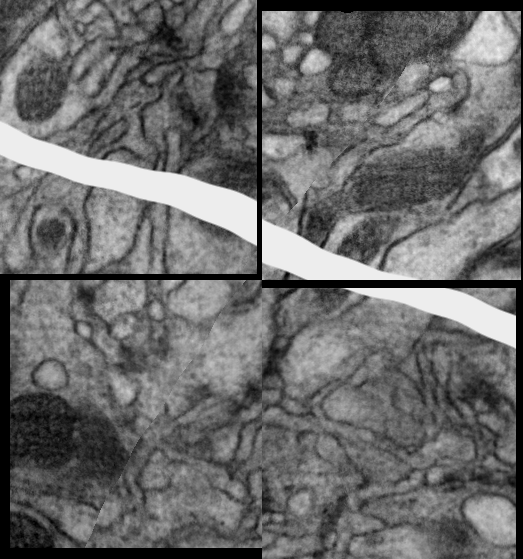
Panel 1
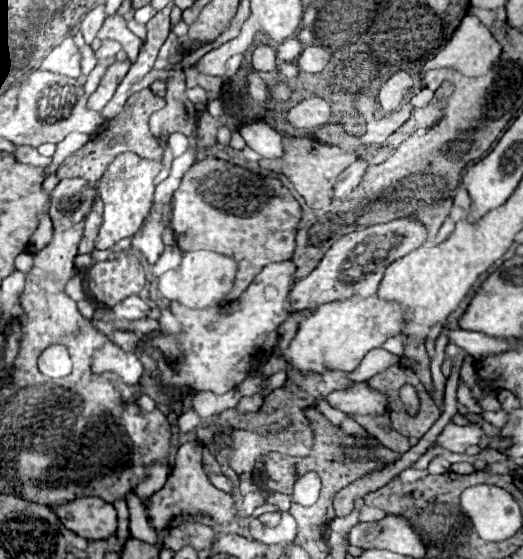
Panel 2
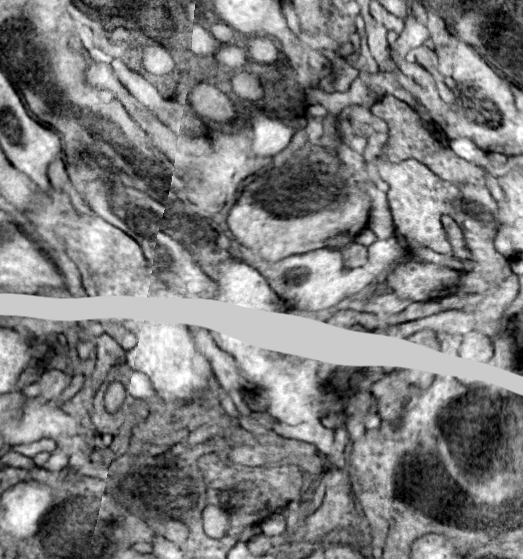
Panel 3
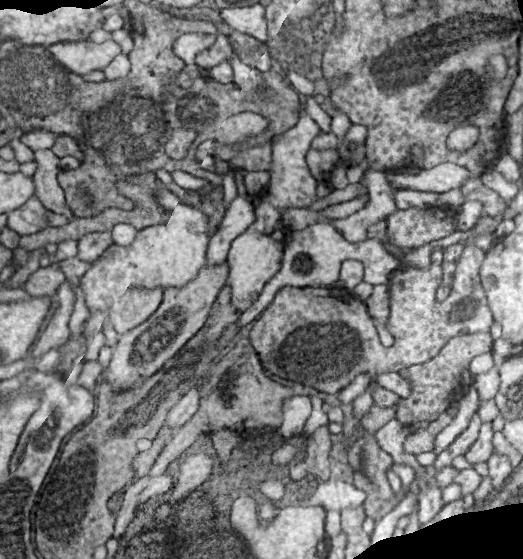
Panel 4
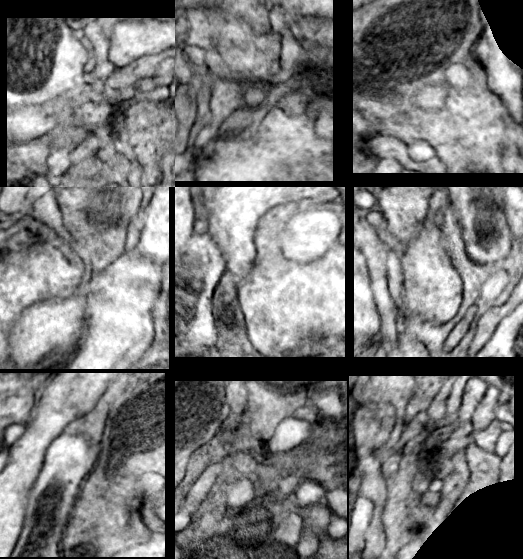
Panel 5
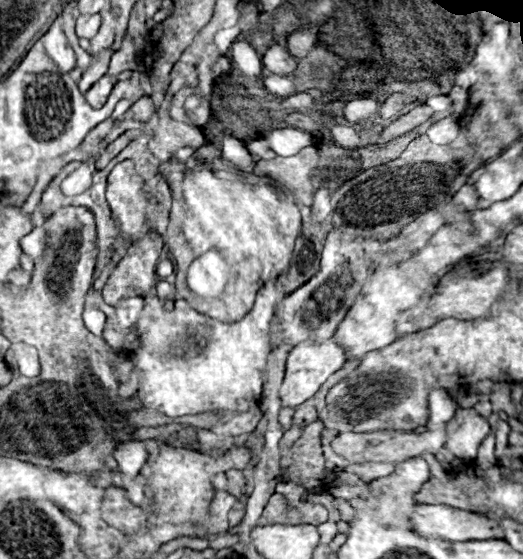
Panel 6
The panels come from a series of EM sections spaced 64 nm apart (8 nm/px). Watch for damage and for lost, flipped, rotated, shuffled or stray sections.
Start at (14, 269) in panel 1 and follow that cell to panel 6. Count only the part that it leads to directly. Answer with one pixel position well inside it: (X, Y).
(33, 245)

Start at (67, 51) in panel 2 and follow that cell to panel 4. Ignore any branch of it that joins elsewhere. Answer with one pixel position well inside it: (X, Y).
(522, 434)

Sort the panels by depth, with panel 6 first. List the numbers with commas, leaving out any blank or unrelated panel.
6, 5, 1, 2, 3, 4

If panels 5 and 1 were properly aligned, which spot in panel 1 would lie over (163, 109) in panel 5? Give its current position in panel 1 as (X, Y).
(282, 501)

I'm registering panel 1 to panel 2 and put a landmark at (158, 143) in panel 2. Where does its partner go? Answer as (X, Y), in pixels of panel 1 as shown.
(152, 138)

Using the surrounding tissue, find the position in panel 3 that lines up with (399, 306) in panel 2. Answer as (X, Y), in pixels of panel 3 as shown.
(125, 277)

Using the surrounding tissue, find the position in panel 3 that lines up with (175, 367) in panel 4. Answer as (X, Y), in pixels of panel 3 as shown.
(147, 179)

